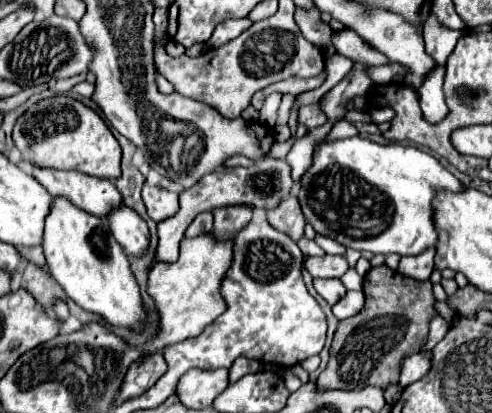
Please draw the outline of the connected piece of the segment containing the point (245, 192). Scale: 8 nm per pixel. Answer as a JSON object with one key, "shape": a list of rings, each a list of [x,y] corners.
{"shape":[[[268,159],[260,161],[252,167],[220,167],[216,173],[202,177],[194,187],[180,193],[180,209],[176,215],[158,223],[158,247],[154,263],[172,263],[178,259],[180,241],[184,239],[186,227],[196,219],[198,213],[212,211],[216,207],[230,207],[230,205],[248,205],[252,209],[272,209],[284,197],[288,197],[294,179],[290,175],[290,165],[284,159]]]}

